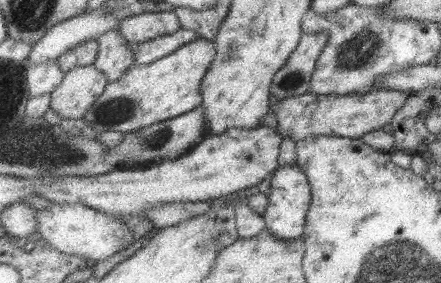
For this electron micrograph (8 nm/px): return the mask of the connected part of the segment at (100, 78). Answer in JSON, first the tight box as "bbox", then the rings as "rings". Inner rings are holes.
{"bbox":[51,64,108,123],"rings":[[[93,64],[77,66],[66,74],[61,86],[52,92],[51,109],[61,118],[75,118],[81,123],[108,83],[104,72],[93,67]]]}

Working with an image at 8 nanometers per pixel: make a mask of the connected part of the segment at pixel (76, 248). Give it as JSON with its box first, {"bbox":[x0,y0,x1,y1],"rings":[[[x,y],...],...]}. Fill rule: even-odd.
{"bbox":[37,202,134,264],"rings":[[[52,202],[47,209],[38,210],[38,217],[40,223],[37,235],[39,238],[45,239],[65,254],[88,258],[91,264],[107,260],[109,256],[125,250],[134,242],[134,233],[129,230],[127,224],[79,202],[74,204]]]}

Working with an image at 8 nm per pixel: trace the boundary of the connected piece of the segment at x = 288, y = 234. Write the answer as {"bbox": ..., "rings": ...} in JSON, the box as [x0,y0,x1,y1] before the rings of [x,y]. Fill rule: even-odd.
{"bbox":[262,164,310,241],"rings":[[[297,164],[279,166],[272,172],[264,189],[268,196],[268,205],[262,214],[265,229],[282,241],[301,238],[310,205],[310,186],[305,173]]]}

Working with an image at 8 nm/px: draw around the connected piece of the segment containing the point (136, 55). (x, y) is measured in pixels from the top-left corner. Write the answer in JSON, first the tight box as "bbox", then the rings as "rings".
{"bbox":[124,28,201,66],"rings":[[[179,28],[171,35],[157,36],[140,43],[125,41],[124,45],[131,51],[134,64],[141,66],[164,58],[167,54],[172,54],[182,44],[193,39],[201,39],[201,37],[192,31]]]}

